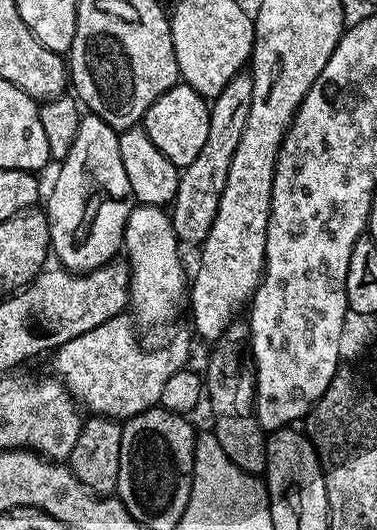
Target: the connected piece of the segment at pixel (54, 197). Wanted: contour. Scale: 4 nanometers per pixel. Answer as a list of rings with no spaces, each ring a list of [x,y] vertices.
[[[85,114],[80,121],[78,137],[74,137],[74,146],[70,148],[70,153],[66,153],[59,167],[56,184],[53,185],[52,192],[49,195],[47,192],[46,195],[46,214],[52,238],[51,254],[59,266],[69,271],[93,271],[103,263],[113,262],[117,258],[116,250],[121,250],[126,221],[134,206],[130,180],[126,178],[126,169],[122,169],[119,134],[97,115]]]

